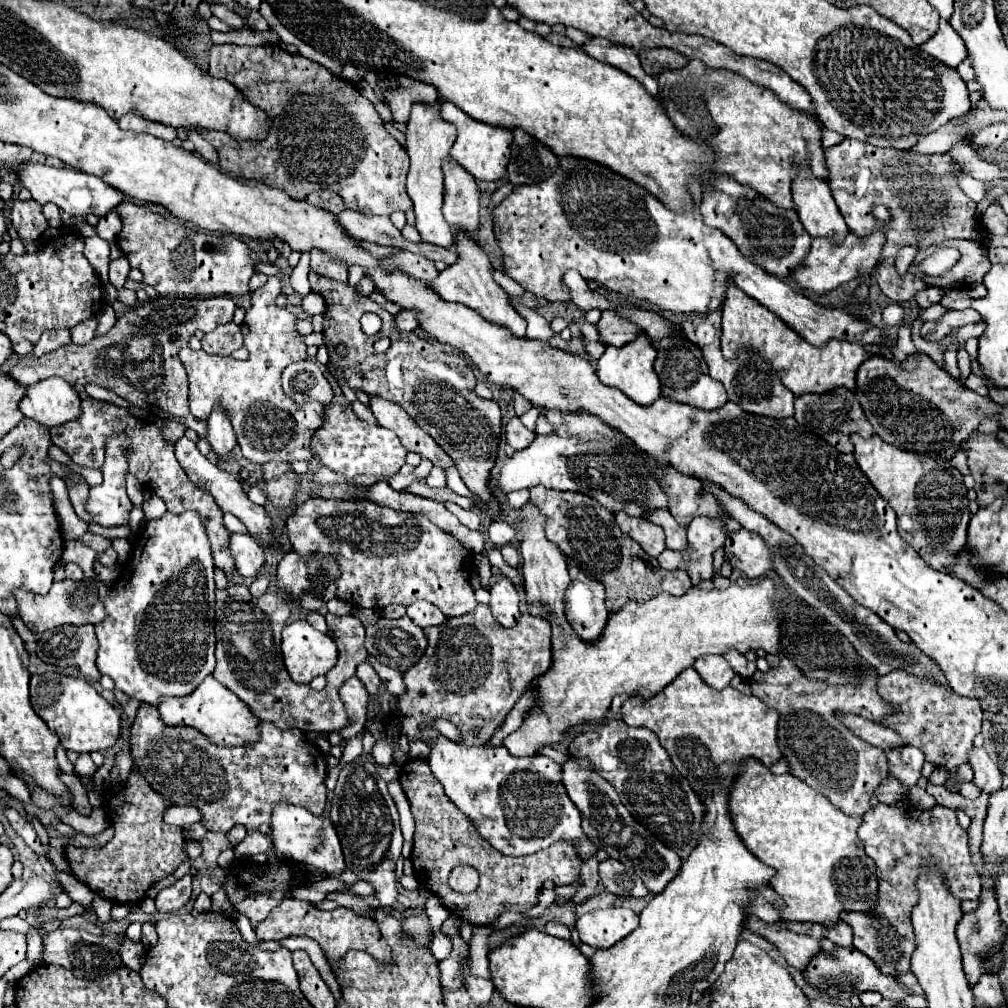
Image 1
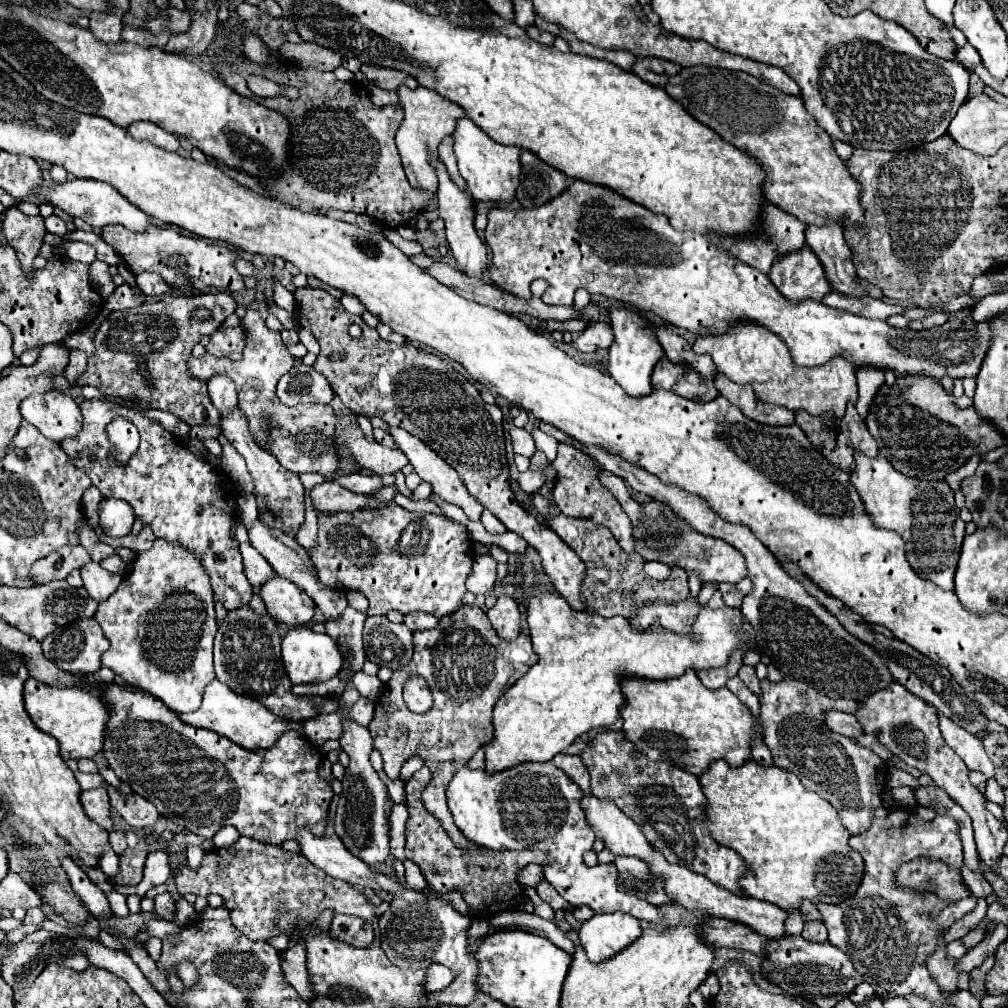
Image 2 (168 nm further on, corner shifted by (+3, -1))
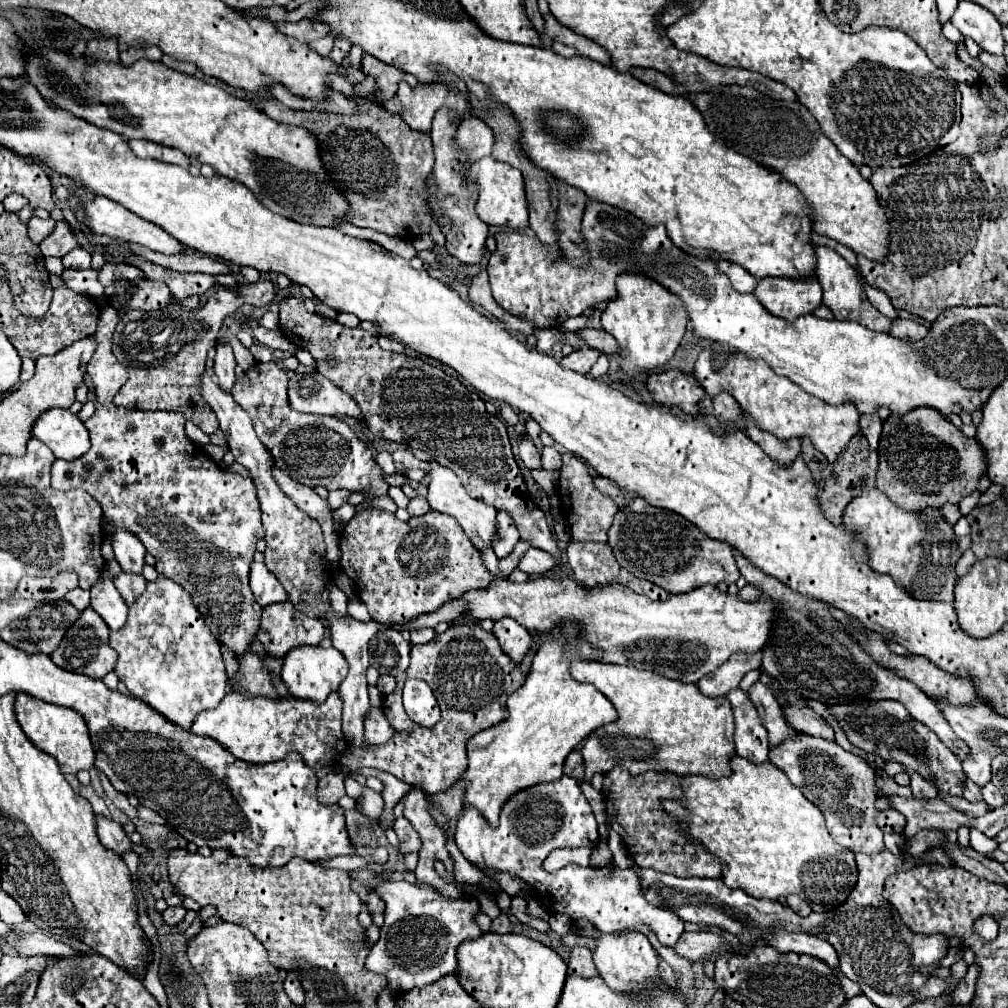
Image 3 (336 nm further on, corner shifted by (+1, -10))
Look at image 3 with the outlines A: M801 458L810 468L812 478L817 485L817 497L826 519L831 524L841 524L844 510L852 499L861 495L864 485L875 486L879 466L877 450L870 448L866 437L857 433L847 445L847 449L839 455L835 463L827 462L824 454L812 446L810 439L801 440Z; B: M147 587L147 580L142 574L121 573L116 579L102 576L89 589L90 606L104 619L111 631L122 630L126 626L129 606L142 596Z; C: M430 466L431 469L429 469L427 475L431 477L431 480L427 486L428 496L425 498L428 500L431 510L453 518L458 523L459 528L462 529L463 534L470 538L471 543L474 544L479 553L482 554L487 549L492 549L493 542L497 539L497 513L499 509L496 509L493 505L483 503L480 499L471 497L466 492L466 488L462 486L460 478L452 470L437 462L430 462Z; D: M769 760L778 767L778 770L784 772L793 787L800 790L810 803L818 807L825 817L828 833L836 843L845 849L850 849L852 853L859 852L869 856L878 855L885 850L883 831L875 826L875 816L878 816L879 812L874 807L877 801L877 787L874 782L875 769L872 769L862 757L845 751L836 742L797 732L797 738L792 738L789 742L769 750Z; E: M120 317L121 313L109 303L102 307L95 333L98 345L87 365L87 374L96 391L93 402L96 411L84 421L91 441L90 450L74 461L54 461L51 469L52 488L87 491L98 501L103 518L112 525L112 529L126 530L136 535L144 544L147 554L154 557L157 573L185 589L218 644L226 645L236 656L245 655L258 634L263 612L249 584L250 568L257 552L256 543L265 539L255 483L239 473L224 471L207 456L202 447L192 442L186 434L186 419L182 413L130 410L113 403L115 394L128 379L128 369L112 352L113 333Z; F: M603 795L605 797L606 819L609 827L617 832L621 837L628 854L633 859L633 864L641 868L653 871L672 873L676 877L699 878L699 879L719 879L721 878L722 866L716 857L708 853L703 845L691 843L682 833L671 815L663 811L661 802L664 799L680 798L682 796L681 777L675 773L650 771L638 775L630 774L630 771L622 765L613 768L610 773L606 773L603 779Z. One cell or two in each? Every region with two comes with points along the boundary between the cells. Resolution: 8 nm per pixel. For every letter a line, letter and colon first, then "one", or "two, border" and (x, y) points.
A: one
B: two, border (113, 580), (113, 585), (121, 598), (129, 605)
C: one
D: one
E: one
F: one

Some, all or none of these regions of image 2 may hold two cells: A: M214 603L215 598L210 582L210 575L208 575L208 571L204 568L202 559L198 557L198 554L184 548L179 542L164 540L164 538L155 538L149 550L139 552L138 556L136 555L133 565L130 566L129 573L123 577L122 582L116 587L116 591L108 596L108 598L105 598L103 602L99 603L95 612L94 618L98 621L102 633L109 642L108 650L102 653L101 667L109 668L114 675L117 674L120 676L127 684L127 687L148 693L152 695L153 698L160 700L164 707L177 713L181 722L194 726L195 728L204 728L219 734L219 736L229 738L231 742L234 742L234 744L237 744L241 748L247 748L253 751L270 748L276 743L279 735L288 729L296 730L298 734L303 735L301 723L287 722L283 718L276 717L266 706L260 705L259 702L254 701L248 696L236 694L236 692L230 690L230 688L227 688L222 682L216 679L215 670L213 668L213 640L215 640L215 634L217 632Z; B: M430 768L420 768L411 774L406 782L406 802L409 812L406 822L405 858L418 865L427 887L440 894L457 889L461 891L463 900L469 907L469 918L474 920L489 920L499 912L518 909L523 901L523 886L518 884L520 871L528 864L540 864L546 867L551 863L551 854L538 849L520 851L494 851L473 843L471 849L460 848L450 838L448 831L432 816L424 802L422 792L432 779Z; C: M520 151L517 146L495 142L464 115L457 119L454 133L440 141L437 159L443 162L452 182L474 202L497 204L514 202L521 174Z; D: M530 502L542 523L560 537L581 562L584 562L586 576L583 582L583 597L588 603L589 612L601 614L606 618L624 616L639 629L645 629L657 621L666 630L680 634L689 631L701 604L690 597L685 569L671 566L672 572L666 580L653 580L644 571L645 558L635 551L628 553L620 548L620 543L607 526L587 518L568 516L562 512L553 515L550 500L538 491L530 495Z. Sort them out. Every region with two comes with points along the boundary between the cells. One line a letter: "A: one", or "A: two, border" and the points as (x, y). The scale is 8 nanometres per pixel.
A: two, border (215, 679), (203, 690), (200, 704), (196, 709), (177, 714)
B: one
C: two, border (451, 135), (457, 170), (464, 180), (472, 199)
D: two, border (689, 597), (677, 603), (654, 601), (650, 604), (645, 604), (628, 617)

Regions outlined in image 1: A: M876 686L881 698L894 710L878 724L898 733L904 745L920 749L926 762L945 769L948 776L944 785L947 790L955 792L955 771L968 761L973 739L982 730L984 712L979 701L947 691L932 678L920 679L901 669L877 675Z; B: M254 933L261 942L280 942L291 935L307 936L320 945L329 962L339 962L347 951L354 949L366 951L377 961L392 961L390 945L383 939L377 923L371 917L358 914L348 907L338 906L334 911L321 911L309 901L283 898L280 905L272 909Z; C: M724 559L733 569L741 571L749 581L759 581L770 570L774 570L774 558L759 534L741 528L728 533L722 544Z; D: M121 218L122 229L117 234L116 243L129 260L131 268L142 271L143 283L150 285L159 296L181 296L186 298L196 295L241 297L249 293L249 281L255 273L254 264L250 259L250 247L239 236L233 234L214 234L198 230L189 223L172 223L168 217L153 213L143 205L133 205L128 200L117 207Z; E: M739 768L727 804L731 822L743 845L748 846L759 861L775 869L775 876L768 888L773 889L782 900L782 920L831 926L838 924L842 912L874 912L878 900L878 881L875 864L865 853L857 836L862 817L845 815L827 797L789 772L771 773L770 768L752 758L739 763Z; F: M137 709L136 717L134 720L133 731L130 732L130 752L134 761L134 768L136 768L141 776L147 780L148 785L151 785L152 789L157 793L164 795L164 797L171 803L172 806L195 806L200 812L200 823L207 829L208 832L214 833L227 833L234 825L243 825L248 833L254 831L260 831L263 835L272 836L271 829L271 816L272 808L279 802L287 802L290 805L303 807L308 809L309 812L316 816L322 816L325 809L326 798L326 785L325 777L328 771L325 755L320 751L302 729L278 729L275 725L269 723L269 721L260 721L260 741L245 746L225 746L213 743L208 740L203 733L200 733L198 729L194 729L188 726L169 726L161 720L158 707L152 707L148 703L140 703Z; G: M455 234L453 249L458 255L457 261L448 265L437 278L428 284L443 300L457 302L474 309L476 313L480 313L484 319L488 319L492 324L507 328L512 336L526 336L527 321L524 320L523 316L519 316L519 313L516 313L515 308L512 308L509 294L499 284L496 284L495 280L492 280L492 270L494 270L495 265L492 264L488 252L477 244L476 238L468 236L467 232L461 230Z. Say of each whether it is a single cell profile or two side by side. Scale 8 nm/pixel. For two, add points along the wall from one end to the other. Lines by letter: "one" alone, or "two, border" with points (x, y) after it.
A: one
B: one
C: one
D: one
E: one
F: one
G: one

